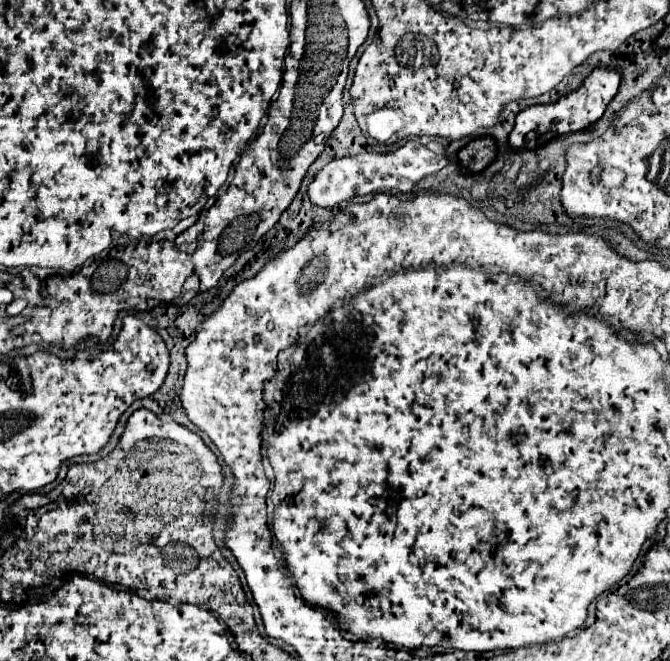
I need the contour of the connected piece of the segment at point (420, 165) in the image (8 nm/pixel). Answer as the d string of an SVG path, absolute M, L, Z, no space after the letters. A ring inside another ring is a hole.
M410 140L402 148L390 154L358 154L358 156L346 156L346 158L334 158L324 168L320 168L314 176L314 180L308 184L308 198L312 204L320 208L332 208L344 200L350 200L354 196L366 196L372 192L410 192L418 180L424 176L436 174L444 166L448 166L448 158L430 152L426 146L422 146L418 140Z

